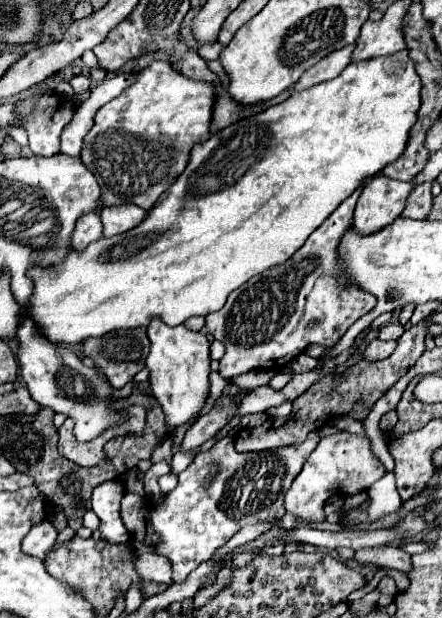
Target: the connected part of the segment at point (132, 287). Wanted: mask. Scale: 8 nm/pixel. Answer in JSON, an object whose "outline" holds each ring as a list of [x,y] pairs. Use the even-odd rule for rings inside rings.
{"outline":[[[403,49],[393,55],[385,55],[385,57],[373,57],[373,59],[359,61],[359,63],[353,61],[335,79],[323,81],[323,83],[313,85],[303,91],[297,91],[287,101],[273,105],[253,117],[241,119],[241,121],[233,123],[231,127],[217,131],[207,141],[201,141],[193,147],[189,167],[177,177],[173,187],[169,187],[169,191],[165,191],[165,195],[161,195],[161,199],[153,205],[153,209],[149,209],[145,221],[141,225],[137,225],[133,231],[115,235],[111,239],[103,237],[97,243],[91,243],[81,255],[77,251],[71,251],[67,255],[65,263],[61,263],[57,267],[51,267],[51,269],[33,267],[29,271],[29,277],[33,277],[33,281],[35,281],[35,293],[31,295],[31,299],[27,303],[27,311],[31,313],[31,317],[43,331],[43,335],[47,335],[53,343],[79,343],[89,337],[101,337],[101,335],[105,335],[109,331],[117,331],[117,329],[145,327],[151,321],[151,317],[161,317],[167,325],[175,327],[175,325],[185,323],[193,315],[207,315],[207,313],[219,311],[225,305],[225,301],[233,289],[241,287],[251,277],[261,275],[265,269],[285,263],[307,241],[307,237],[329,217],[329,213],[333,213],[337,209],[337,205],[345,197],[349,197],[357,187],[361,187],[361,183],[367,177],[373,177],[375,173],[379,173],[387,163],[397,161],[397,157],[405,151],[405,143],[409,141],[409,133],[411,133],[413,125],[417,123],[419,107],[421,107],[421,79],[415,71],[415,61],[409,57],[407,49]]]}

